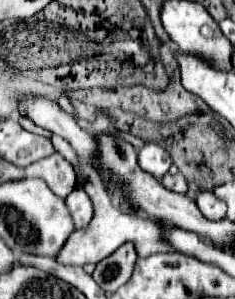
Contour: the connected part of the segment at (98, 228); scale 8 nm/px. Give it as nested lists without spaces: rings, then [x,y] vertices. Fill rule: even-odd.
[[[81,164],[81,172],[83,176],[87,176],[83,190],[89,194],[91,202],[93,202],[93,220],[87,228],[75,230],[67,244],[63,246],[63,250],[59,252],[57,260],[71,264],[71,266],[85,266],[85,264],[97,264],[103,258],[111,256],[119,246],[123,246],[123,242],[133,242],[137,256],[139,258],[147,258],[151,254],[159,254],[159,252],[175,252],[173,246],[165,240],[163,232],[167,228],[165,222],[149,218],[149,216],[137,216],[137,214],[125,214],[123,210],[119,210],[113,200],[109,198],[107,190],[101,186],[99,174],[89,166],[89,164]]]

